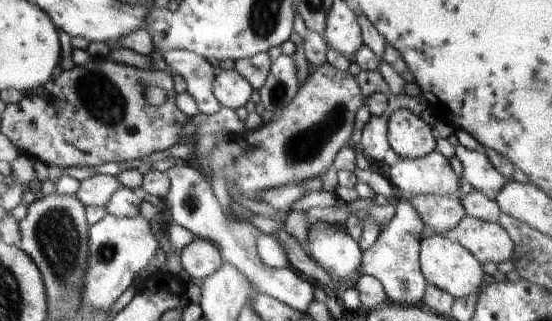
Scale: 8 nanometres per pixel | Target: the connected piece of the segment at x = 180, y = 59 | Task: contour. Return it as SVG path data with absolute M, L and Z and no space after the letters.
M157 51L168 64L169 71L180 74L189 85L189 93L197 103L199 113L214 115L222 104L213 94L214 67L201 55L186 51Z

